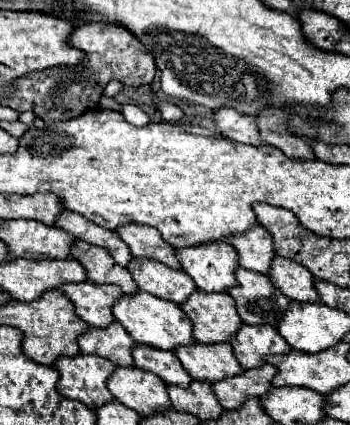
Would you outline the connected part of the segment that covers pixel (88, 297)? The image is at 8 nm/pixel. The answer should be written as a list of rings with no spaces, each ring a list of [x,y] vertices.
[[[91,281],[83,285],[63,285],[61,289],[75,305],[75,311],[91,327],[107,327],[115,321],[111,307],[123,297],[117,285],[95,285]]]

